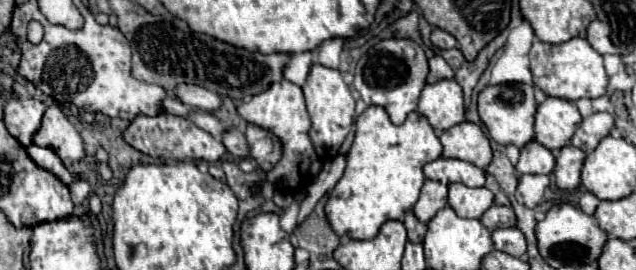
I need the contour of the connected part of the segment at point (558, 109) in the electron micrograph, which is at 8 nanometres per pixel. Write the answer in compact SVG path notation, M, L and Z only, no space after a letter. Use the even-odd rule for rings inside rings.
M547 97L535 113L535 141L551 151L565 147L581 123L579 109L573 101Z

